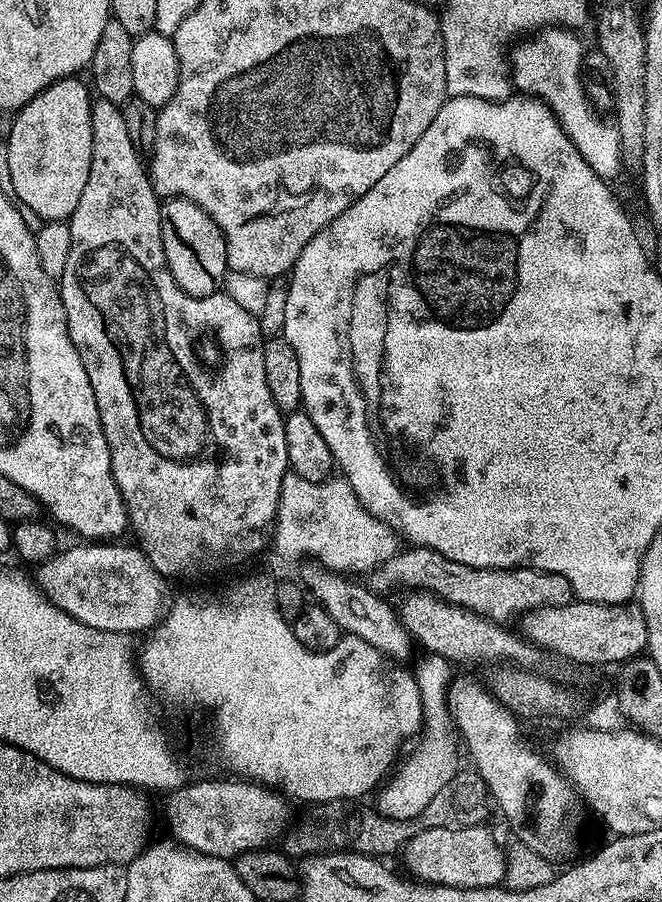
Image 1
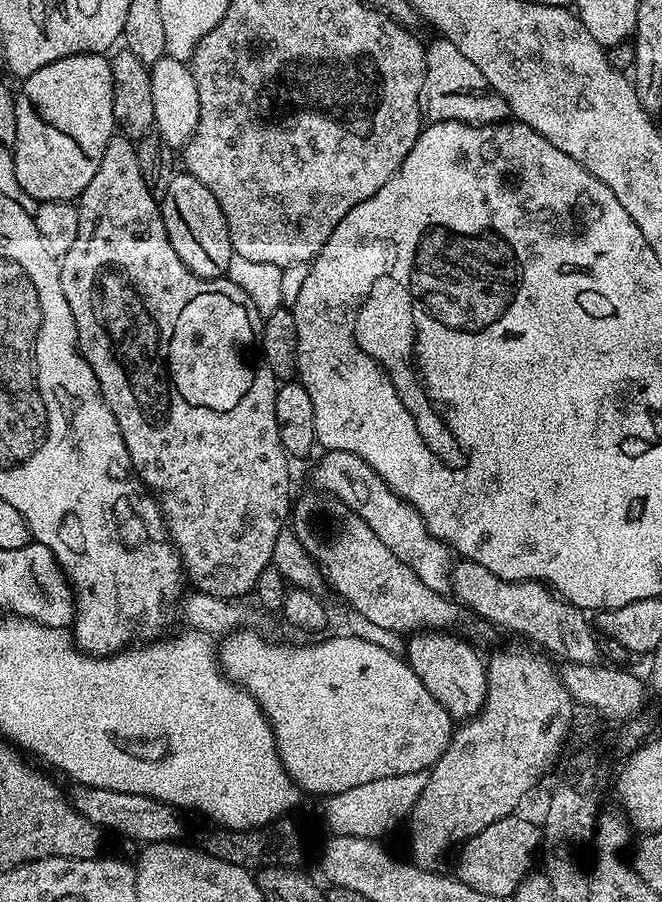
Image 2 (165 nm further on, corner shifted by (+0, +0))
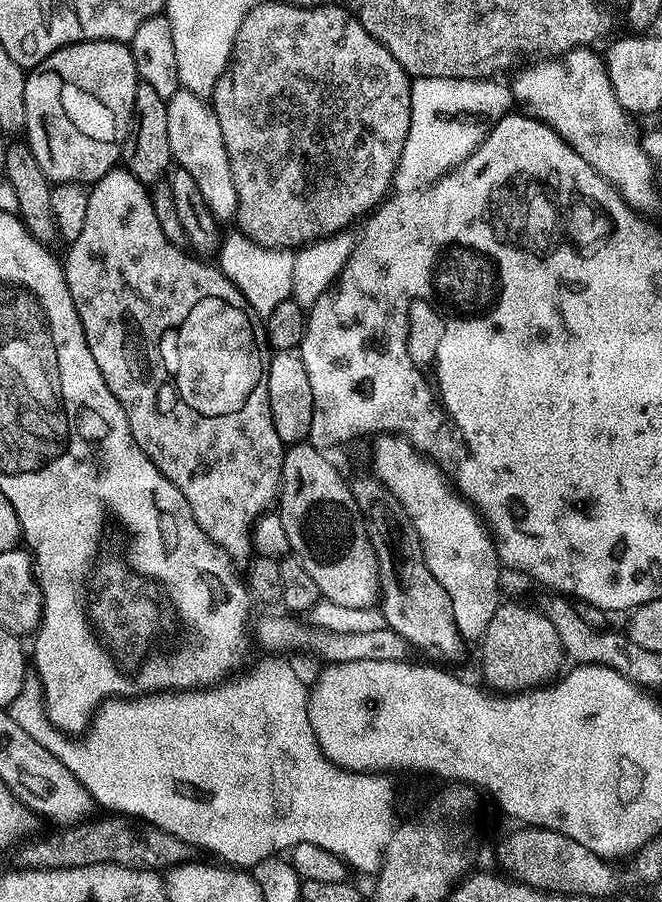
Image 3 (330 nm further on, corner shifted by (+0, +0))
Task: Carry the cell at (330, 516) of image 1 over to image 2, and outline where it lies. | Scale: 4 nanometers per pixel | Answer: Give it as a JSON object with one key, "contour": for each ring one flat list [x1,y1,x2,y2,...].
{"contour":[[331,450,323,453,320,465,316,468,317,489,323,490,327,495,335,498,347,511,356,512,365,522,382,538,382,546,390,550,426,586,430,586,435,592,447,593,454,571,454,556,444,541,428,530,426,522,405,500,402,500,381,476,377,476,374,469,358,454,349,452,333,452]]}

